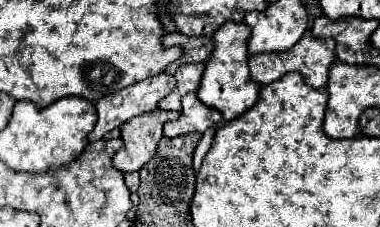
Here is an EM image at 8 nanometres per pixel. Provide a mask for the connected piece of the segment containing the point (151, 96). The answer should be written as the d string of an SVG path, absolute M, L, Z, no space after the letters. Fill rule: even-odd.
M161 73L161 75L149 77L149 79L143 79L143 81L135 83L135 85L129 85L129 87L125 87L125 89L113 93L113 95L101 97L101 99L95 103L99 119L97 119L95 129L89 133L89 143L101 141L109 131L121 127L121 125L127 123L129 119L139 117L139 115L143 115L143 113L149 113L149 111L157 109L157 103L159 103L161 99L165 99L165 97L173 91L173 87L175 87L175 77L169 75L169 73Z

